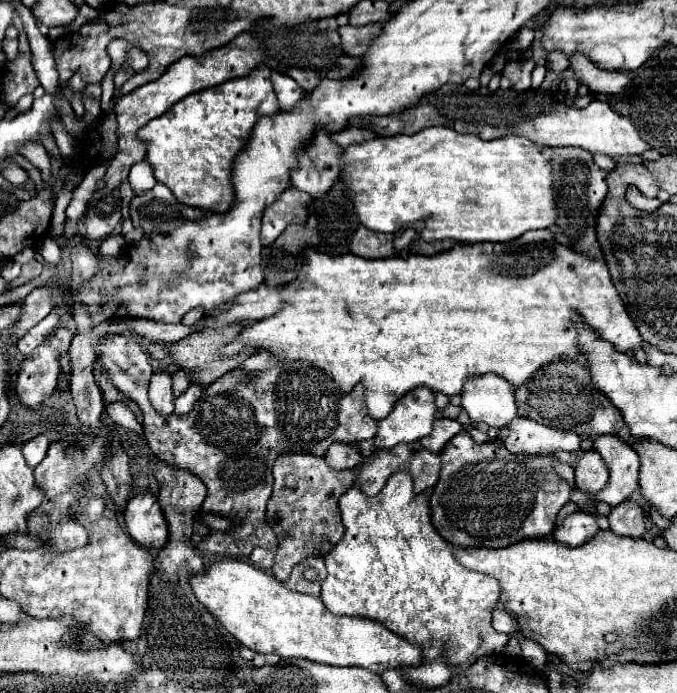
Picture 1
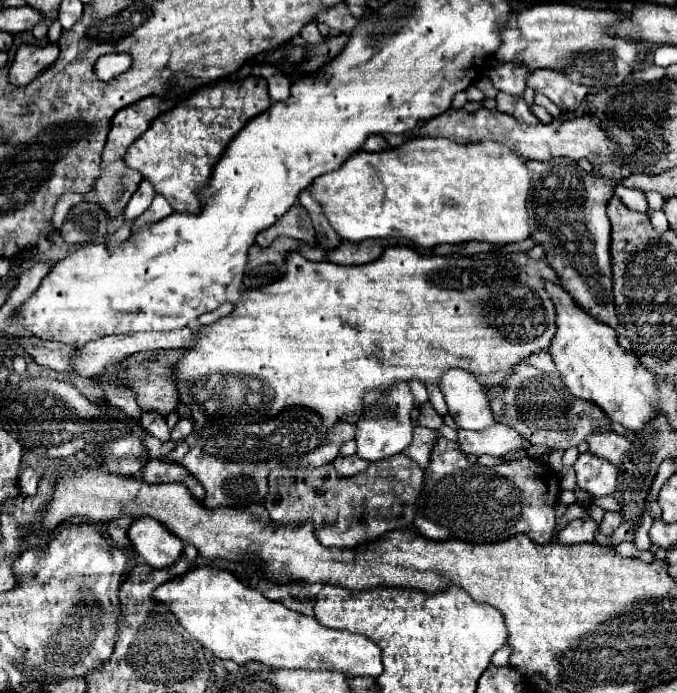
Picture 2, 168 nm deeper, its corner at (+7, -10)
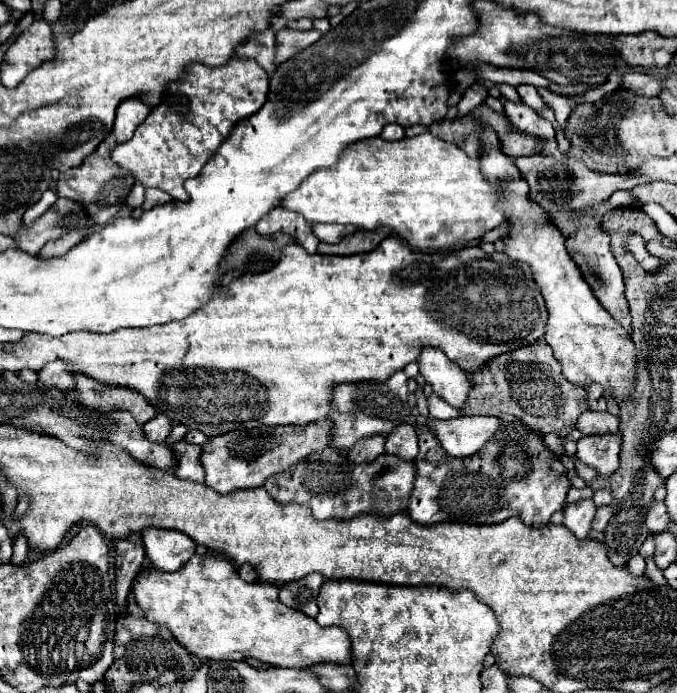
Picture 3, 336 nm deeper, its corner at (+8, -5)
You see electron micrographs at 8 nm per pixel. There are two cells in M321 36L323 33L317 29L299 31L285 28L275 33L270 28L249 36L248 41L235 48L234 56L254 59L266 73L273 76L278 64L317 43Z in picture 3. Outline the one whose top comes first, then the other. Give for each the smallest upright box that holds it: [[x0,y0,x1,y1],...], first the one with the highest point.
[[234,28,277,76],[276,28,323,65]]

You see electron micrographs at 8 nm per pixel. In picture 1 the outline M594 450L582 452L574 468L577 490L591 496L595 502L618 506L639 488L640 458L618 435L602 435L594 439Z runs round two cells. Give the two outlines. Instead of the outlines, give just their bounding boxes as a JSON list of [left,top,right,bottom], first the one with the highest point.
[[592,435,640,506],[574,451,609,496]]

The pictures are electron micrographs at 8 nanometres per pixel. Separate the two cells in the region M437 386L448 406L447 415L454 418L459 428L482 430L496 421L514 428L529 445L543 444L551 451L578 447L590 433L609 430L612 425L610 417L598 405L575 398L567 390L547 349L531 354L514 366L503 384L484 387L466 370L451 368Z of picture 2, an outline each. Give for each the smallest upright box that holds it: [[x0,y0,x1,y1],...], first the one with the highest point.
[[485,349,612,451],[437,368,495,430]]

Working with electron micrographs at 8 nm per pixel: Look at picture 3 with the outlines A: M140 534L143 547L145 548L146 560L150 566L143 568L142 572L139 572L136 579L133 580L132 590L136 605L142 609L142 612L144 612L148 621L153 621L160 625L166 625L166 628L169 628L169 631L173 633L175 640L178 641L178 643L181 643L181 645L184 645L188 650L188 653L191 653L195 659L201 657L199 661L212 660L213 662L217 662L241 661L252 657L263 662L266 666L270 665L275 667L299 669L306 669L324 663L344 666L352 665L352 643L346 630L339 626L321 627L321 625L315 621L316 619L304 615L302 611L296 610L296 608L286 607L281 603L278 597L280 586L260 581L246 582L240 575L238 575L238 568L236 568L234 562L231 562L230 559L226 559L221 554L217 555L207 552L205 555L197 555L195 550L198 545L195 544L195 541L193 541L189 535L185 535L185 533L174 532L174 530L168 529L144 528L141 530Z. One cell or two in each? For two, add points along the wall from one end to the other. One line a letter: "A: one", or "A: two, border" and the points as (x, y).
A: two, border (195, 554), (176, 570), (165, 571), (149, 566)

